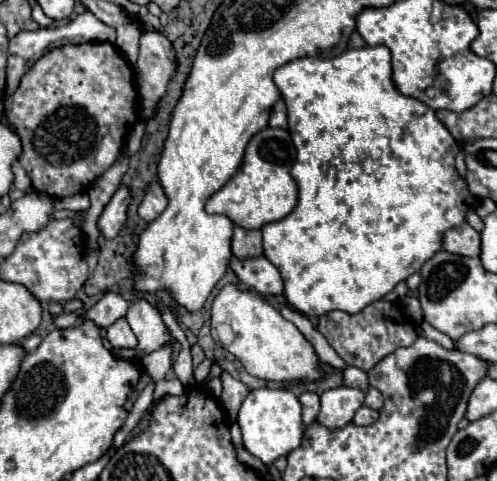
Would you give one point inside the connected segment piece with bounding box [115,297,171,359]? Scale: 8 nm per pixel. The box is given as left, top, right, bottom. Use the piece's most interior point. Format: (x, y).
(144, 320)

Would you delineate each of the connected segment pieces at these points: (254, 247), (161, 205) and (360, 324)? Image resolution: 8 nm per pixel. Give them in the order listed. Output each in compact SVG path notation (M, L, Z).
M235 227L231 251L237 259L263 257L263 237L261 231L247 231L243 227Z
M151 183L151 187L147 189L147 195L143 199L143 203L139 205L139 215L147 223L151 223L151 221L155 221L163 213L165 207L167 207L167 197L163 193L163 187L159 183Z
M375 301L367 305L363 311L349 315L343 311L331 311L319 317L317 329L323 333L323 337L329 341L329 345L337 351L341 359L345 359L347 365L359 367L363 371L373 369L387 353L393 353L397 347L407 347L417 339L415 327L409 323L405 313L401 309L393 309L395 305L387 301Z

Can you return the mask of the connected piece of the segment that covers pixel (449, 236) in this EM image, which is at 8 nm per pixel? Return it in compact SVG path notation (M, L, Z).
M461 225L459 229L451 229L445 233L443 249L455 255L479 257L481 255L481 235L471 225Z

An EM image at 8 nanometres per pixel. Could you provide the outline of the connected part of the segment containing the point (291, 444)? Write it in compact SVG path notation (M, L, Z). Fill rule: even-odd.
M261 387L249 391L239 409L237 423L243 435L243 447L265 465L271 465L277 457L289 455L293 449L297 449L305 431L301 423L301 403L289 389Z

